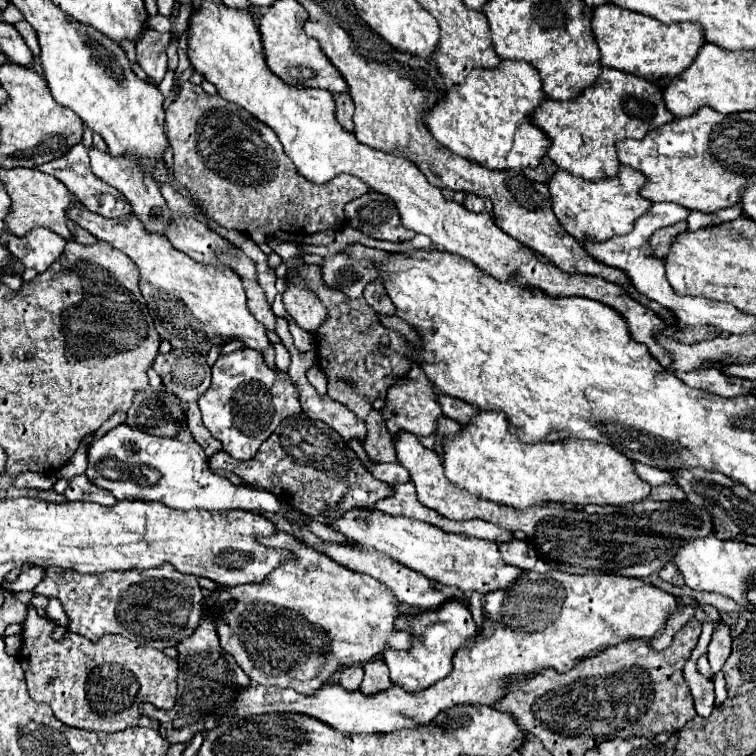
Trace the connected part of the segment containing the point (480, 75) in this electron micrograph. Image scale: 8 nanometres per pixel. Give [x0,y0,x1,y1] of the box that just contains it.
[426,60,550,170]

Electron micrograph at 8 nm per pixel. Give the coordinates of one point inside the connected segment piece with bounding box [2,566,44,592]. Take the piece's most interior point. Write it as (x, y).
(27, 580)

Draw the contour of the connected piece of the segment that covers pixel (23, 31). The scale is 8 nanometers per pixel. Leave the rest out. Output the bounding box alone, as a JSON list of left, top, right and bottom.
[14,22,40,58]

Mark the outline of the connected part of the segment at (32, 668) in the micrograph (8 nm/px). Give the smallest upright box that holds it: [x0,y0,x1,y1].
[20,606,178,734]

